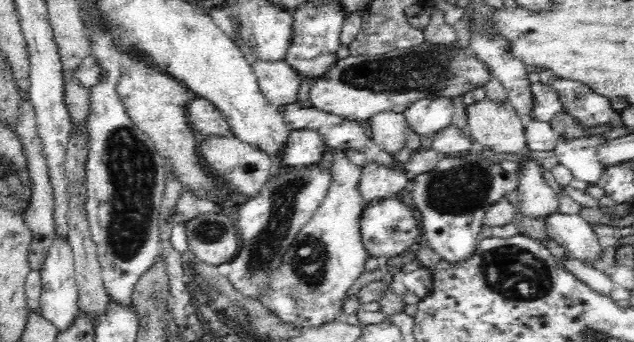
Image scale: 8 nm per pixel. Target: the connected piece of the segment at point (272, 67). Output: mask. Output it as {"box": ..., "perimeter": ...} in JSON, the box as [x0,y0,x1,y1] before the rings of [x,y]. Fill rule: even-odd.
{"box":[252,60,301,110],"perimeter":[[[258,60],[253,62],[252,71],[268,104],[282,110],[285,106],[298,102],[297,89],[301,77],[286,60],[275,62]]]}

